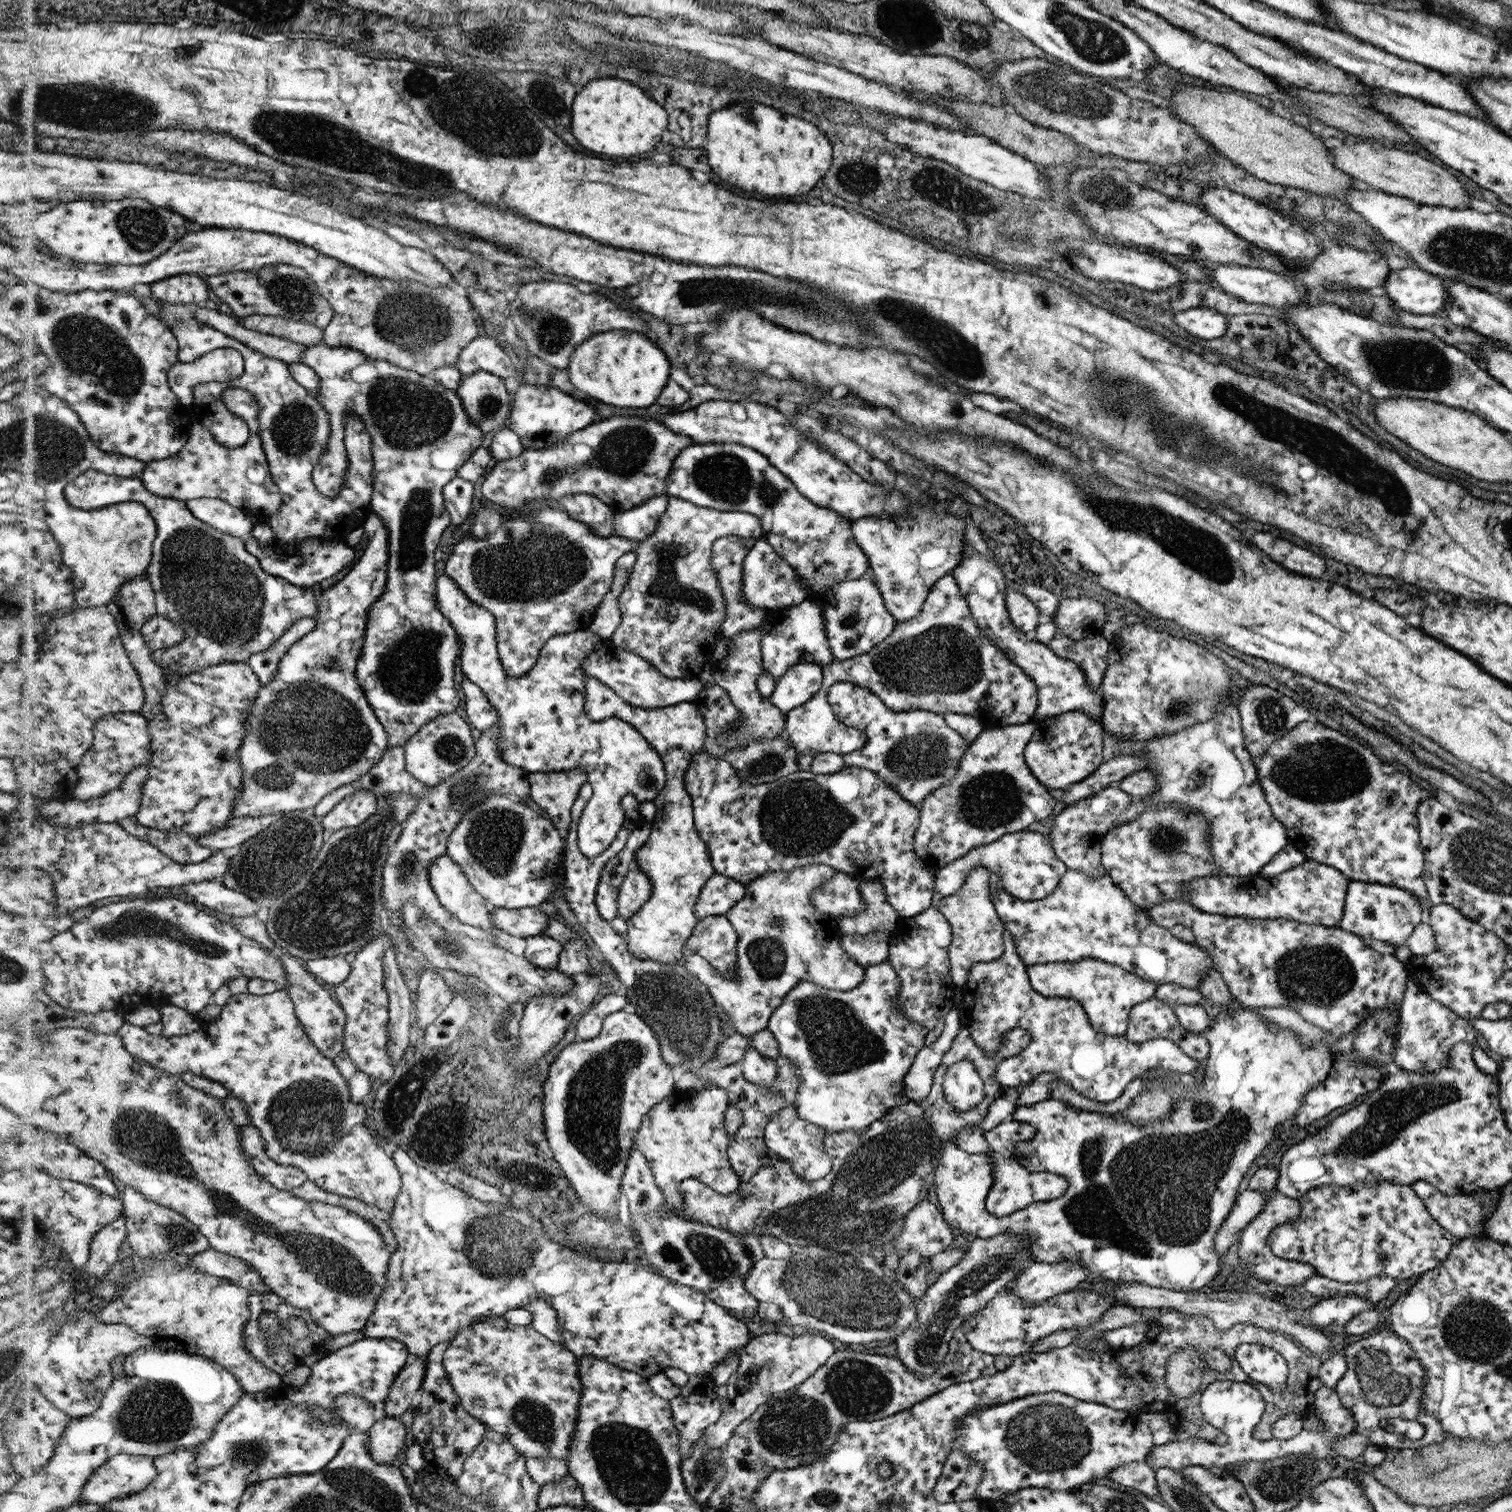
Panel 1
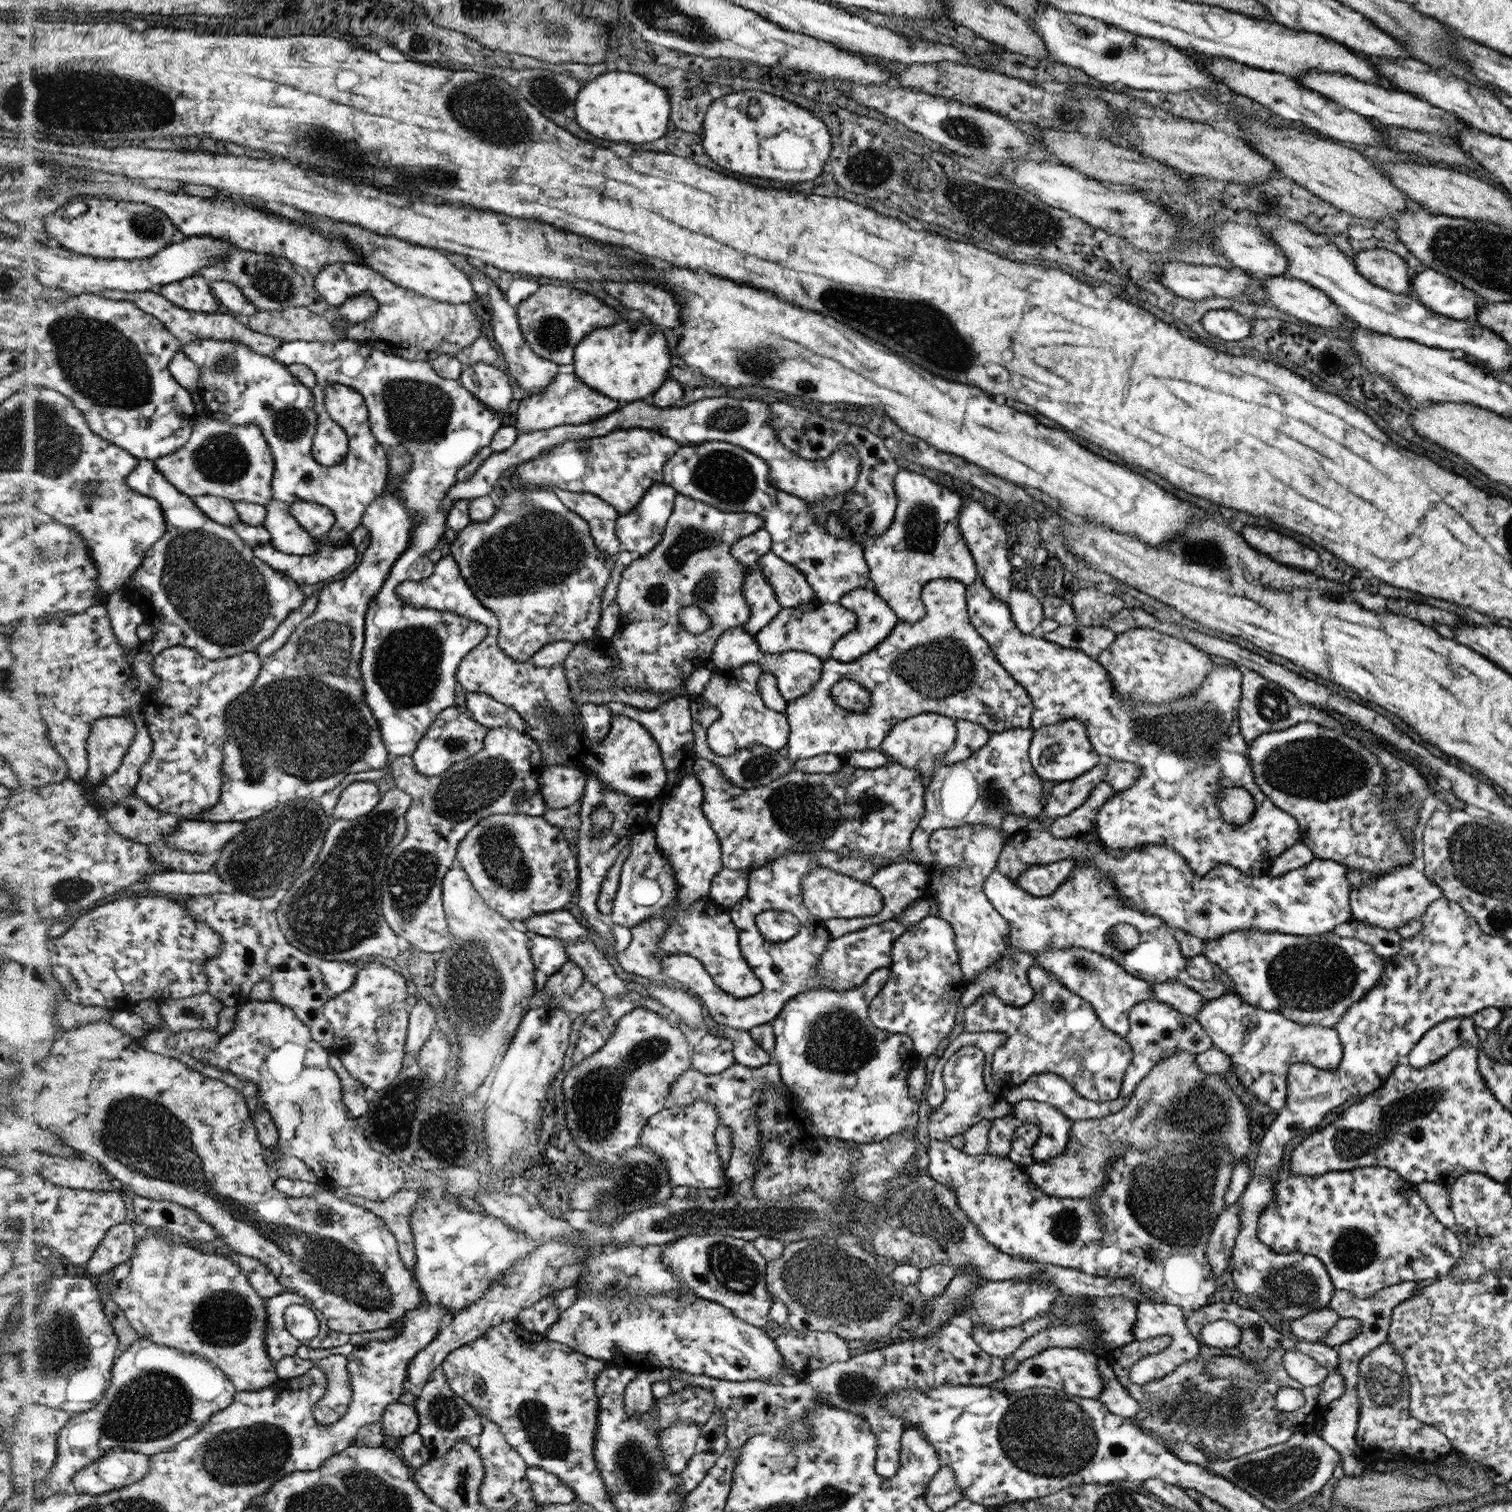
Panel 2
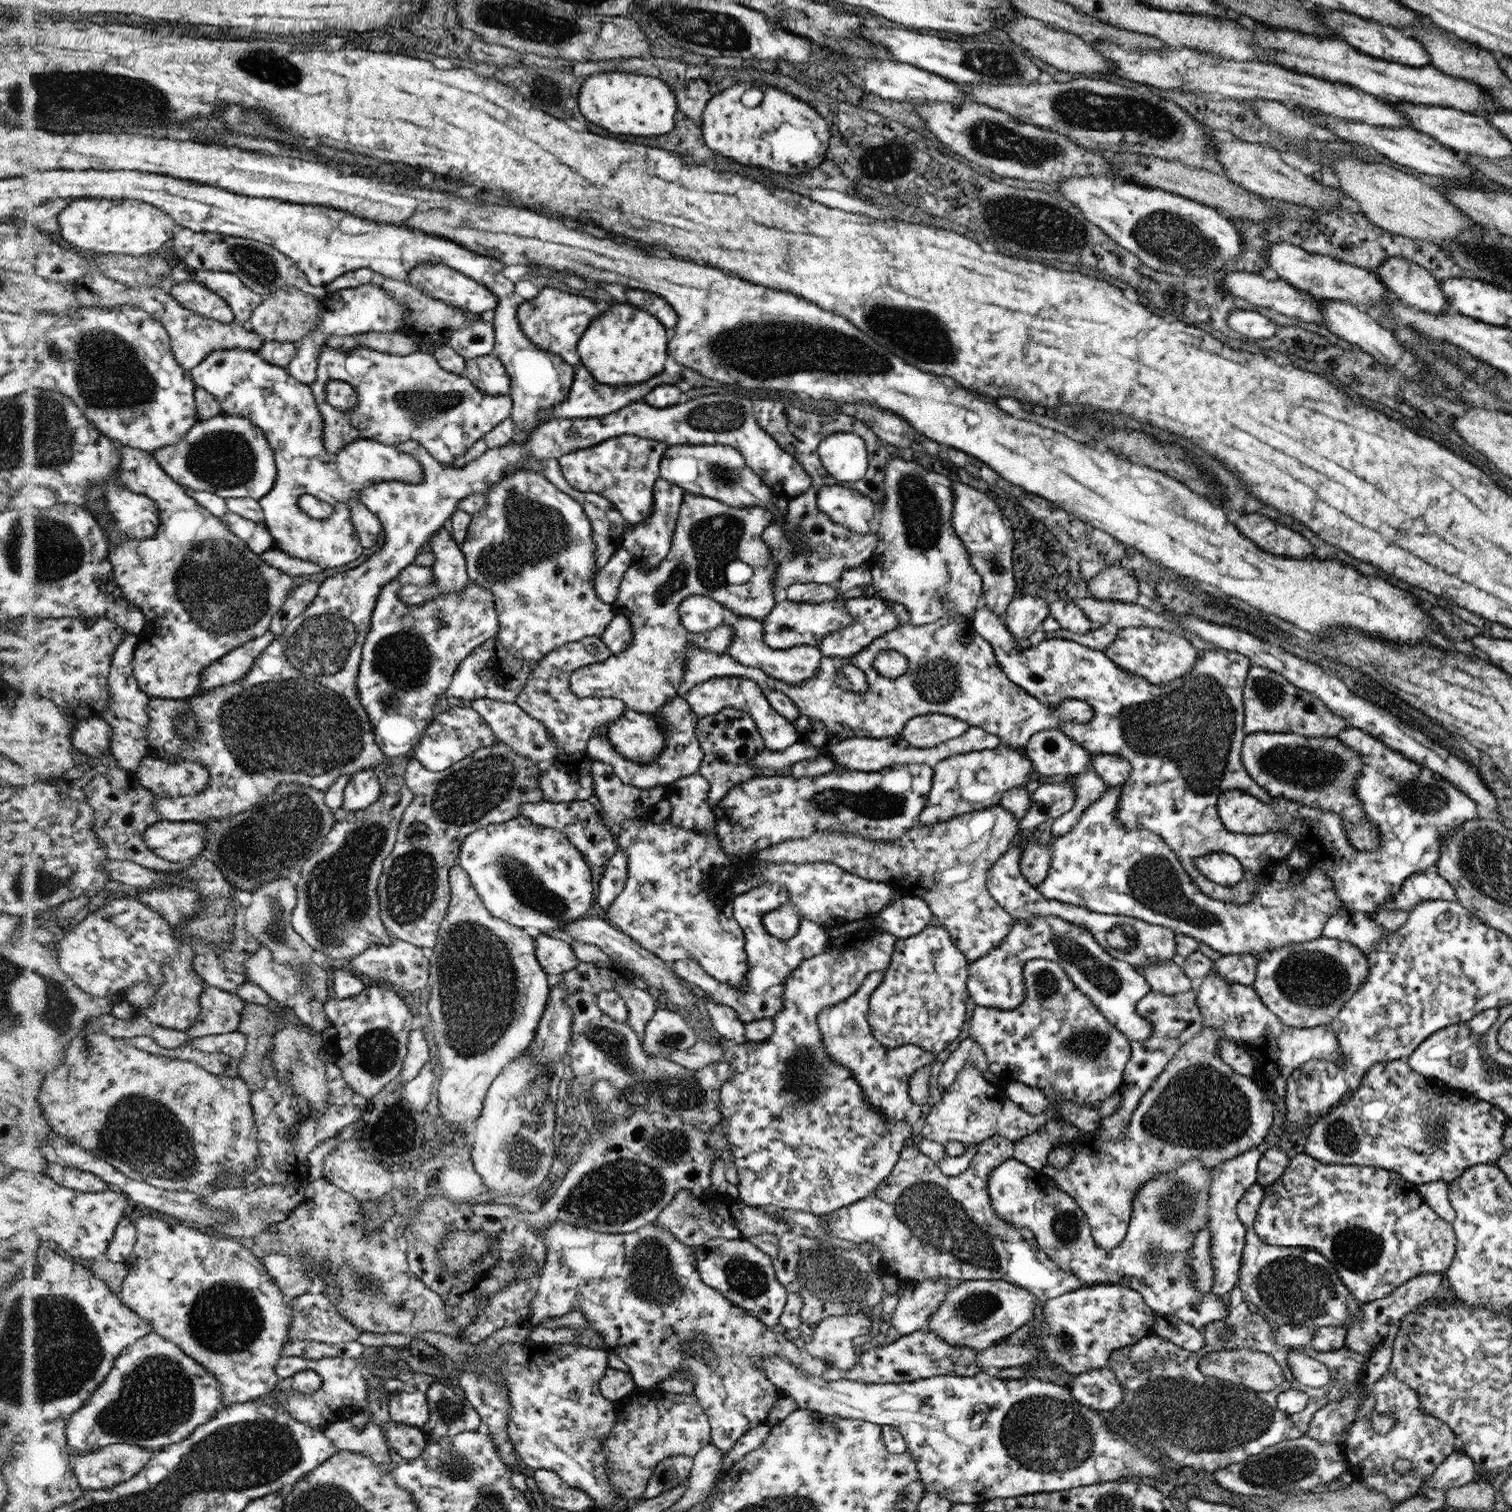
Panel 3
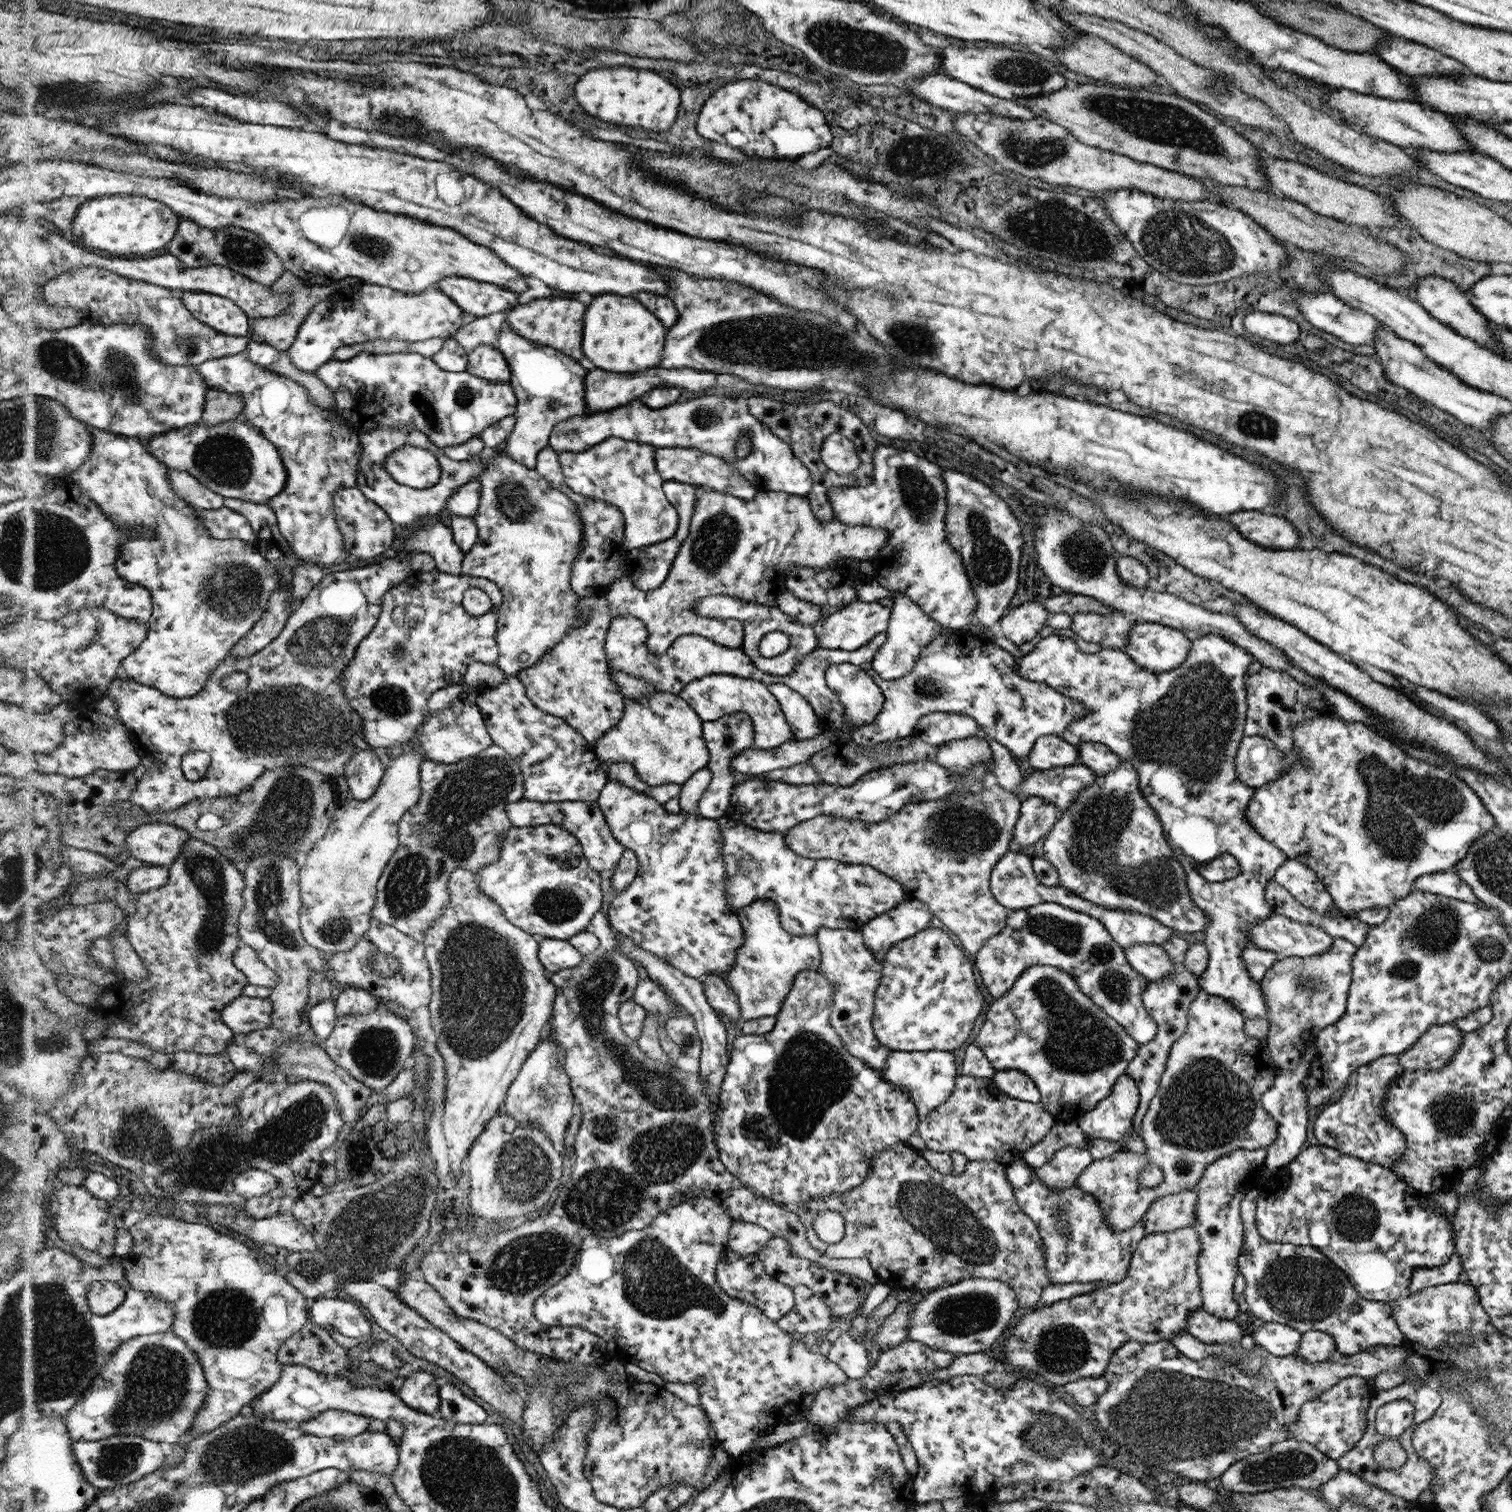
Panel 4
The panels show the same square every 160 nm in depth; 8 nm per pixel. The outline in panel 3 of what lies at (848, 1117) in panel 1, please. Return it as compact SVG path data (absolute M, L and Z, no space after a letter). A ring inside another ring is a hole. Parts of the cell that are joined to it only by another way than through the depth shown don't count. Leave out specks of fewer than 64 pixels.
M884 971L870 972L853 995L819 1011L817 1025L826 1052L836 1063L846 1065L847 1069L851 1070L859 1086L862 1086L867 1102L875 1106L875 1109L879 1109L882 1120L886 1120L886 1126L893 1126L899 1122L913 1125L918 1118L921 1118L921 1106L909 1101L909 1092L907 1092L909 1076L923 1066L931 1066L932 1059L937 1054L915 1045L889 1048L875 1040L866 1021L868 998L883 978L885 978Z

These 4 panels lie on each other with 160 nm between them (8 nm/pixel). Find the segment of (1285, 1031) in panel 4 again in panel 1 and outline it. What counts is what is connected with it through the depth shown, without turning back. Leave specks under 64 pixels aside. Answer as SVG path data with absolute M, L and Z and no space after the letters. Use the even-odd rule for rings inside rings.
M1166 901L1149 908L1150 919L1163 928L1180 924L1191 929L1194 942L1211 954L1212 966L1219 972L1233 998L1233 1003L1249 1009L1289 1007L1305 1021L1325 1032L1345 1036L1376 1008L1399 1008L1405 992L1406 970L1393 955L1381 954L1365 944L1359 936L1338 926L1324 927L1274 918L1226 917L1201 912L1183 901Z

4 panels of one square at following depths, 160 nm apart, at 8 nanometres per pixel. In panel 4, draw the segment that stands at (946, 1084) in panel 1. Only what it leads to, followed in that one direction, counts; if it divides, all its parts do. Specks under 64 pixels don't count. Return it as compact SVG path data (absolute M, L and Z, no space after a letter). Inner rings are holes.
M960 1074L946 1103L919 1119L916 1135L929 1151L948 1155L955 1151L969 1161L995 1159L1006 1166L1013 1161L1023 1161L1023 1153L1040 1143L1054 1123L1040 1102L1015 1100L998 1090L991 1078Z

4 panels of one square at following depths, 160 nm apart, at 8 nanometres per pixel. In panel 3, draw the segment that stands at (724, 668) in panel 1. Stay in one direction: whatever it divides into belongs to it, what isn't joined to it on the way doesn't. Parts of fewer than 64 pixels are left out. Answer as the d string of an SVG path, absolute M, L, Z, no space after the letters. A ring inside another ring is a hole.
M720 676L714 679L707 679L705 682L688 690L688 693L682 699L686 700L686 703L690 705L690 708L697 714L698 718L715 714L723 709L746 712L753 719L764 748L769 750L783 750L790 747L797 739L797 732L795 732L791 722L774 711L772 705L766 699L765 693L751 678Z

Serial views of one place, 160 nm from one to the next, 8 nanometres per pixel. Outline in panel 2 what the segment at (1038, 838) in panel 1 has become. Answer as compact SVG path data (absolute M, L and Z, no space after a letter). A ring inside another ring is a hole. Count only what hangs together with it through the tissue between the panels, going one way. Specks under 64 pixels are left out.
M1097 825L1088 832L1081 834L1079 838L1084 843L1095 843L1100 848L1100 856L1097 859L1064 858L1045 866L1029 866L1027 871L1015 879L1027 893L1034 897L1051 895L1055 889L1066 882L1071 872L1079 870L1081 866L1091 866L1101 870L1116 888L1119 899L1130 907L1137 907L1141 912L1158 916L1171 930L1181 930L1199 937L1203 942L1218 939L1218 936L1237 929L1255 929L1256 931L1280 932L1288 935L1309 936L1329 932L1334 926L1349 919L1350 916L1350 884L1346 879L1345 867L1332 862L1313 857L1313 860L1296 870L1283 873L1281 876L1271 877L1247 876L1238 869L1229 865L1217 865L1203 876L1195 874L1186 864L1184 858L1179 856L1174 849L1165 845L1141 844L1132 848L1108 848L1102 844L1098 836Z

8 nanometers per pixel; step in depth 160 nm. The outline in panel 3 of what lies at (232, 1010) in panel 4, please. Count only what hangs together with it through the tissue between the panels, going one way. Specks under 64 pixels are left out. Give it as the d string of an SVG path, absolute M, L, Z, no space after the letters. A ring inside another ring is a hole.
M215 986L202 992L202 1015L190 1028L191 1039L212 1034L229 1034L238 1029L247 1002L239 995Z

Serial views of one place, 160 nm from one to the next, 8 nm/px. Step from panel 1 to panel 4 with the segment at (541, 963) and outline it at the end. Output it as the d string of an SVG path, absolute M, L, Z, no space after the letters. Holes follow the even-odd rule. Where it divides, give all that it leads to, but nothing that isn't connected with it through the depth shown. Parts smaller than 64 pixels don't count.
M543 939L539 941L539 960L550 975L563 969L573 969L582 962L582 953L569 940Z

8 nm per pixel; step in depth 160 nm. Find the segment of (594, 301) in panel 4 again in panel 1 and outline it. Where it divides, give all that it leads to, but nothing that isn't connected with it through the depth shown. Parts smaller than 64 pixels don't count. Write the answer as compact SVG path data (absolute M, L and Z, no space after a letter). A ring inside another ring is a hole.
M617 329L594 334L575 347L573 354L570 356L569 366L565 368L565 373L568 374L568 380L577 393L593 398L595 402L611 404L611 406L617 406L617 408L643 408L644 410L651 404L656 403L655 400L658 400L659 392L666 386L665 382L668 382L667 370L669 370L669 364L667 364L667 358L654 337L653 342L657 346L651 344L651 337L629 330Z

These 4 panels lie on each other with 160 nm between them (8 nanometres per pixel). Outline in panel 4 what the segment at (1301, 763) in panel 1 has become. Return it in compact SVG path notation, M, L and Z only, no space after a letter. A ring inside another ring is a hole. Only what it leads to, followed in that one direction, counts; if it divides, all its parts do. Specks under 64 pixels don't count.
M1243 736L1234 758L1237 778L1252 789L1275 780L1291 764L1294 764L1293 748L1287 758L1281 758L1280 750L1261 736Z

